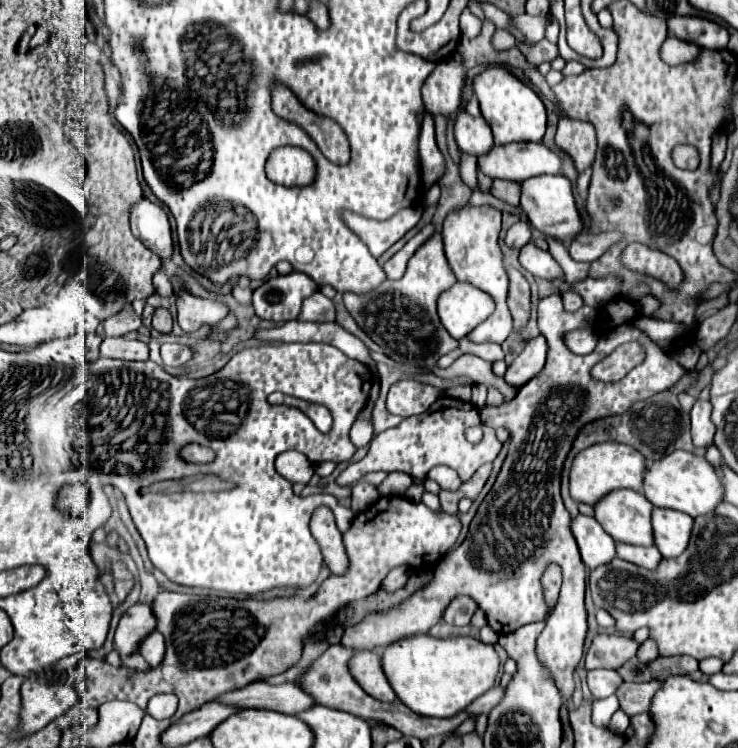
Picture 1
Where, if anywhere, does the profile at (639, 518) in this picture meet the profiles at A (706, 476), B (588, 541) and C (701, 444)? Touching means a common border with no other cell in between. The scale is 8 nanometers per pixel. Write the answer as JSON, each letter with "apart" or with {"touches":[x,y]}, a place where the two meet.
{"A":{"touches":[647,499]},"B":{"touches":[604,529]},"C":"apart"}

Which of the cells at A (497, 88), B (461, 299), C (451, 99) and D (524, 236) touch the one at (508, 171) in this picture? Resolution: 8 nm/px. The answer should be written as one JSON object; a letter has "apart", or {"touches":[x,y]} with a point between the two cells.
{"A":{"touches":[518,141]},"B":"apart","C":"apart","D":"apart"}

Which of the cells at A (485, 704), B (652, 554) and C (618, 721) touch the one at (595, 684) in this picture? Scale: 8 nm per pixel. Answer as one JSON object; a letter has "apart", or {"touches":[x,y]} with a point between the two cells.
{"A":"apart","B":"apart","C":"apart"}

